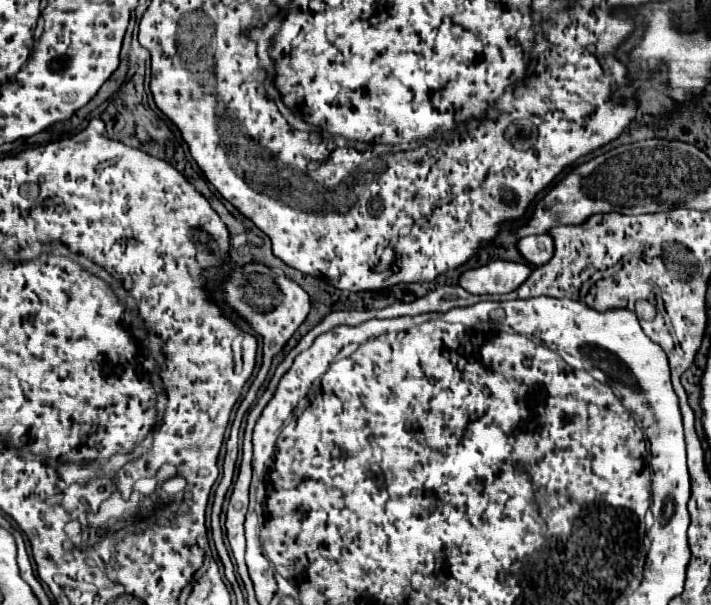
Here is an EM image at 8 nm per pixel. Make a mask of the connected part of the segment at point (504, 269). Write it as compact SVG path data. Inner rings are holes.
M492 261L488 265L464 271L458 283L472 295L502 295L522 285L528 275L530 267L524 263Z

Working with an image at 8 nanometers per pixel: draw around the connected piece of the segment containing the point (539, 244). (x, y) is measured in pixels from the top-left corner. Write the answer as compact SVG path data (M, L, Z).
M532 235L532 237L518 239L516 249L534 267L538 267L540 263L548 263L548 259L550 259L550 255L554 251L552 241L550 241L548 235Z

